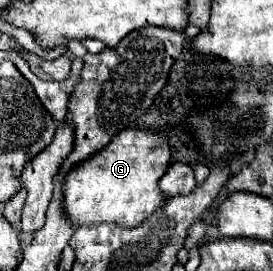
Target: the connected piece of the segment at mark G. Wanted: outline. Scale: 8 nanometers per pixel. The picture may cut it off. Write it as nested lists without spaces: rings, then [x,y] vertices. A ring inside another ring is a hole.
[[[129,128],[117,134],[111,144],[77,164],[65,176],[65,212],[71,222],[75,226],[101,222],[117,222],[125,228],[139,226],[167,202],[167,196],[159,188],[159,180],[171,164],[171,154],[171,144],[157,132]]]

